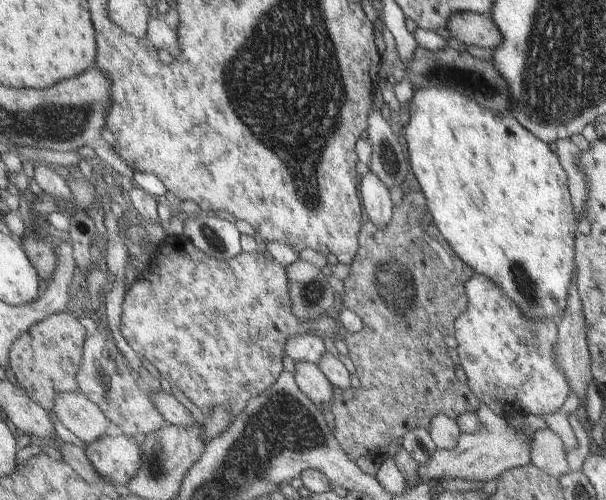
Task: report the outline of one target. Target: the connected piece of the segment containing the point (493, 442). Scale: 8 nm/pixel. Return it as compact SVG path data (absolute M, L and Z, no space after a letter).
M479 403L476 416L481 428L471 434L460 433L457 445L450 450L436 449L434 454L417 468L418 483L423 481L440 480L496 480L501 472L508 469L523 467L531 462L529 443L522 433L514 432L507 426L508 418L502 417L491 411L484 403Z

